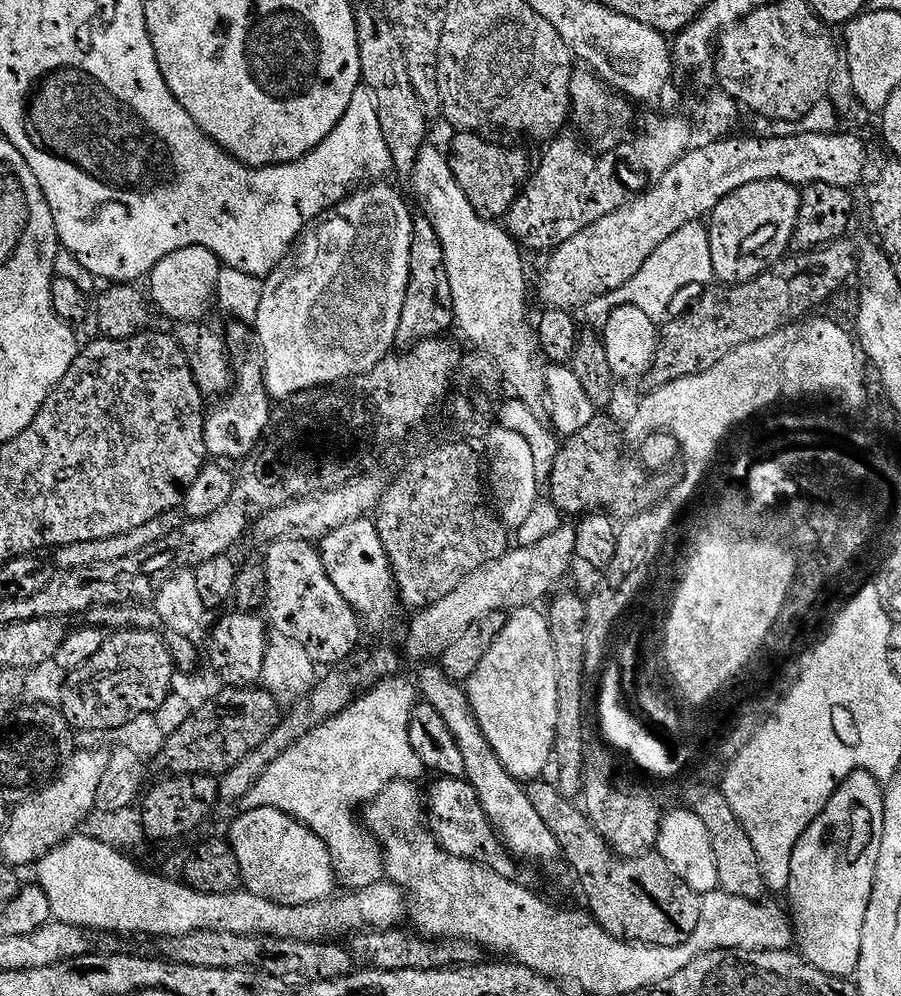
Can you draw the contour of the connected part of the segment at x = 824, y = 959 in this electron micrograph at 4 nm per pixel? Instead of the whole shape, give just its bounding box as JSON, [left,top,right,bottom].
[786,770,884,978]

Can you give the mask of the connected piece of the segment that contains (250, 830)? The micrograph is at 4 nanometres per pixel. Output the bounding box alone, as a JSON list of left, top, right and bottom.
[226,808,338,906]

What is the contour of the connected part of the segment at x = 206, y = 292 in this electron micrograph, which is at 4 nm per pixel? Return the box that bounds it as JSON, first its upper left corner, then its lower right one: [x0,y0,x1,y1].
[150,246,222,322]

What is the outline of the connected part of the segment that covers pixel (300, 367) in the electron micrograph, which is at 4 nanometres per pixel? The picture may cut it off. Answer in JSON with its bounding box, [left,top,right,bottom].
[254,182,414,402]

